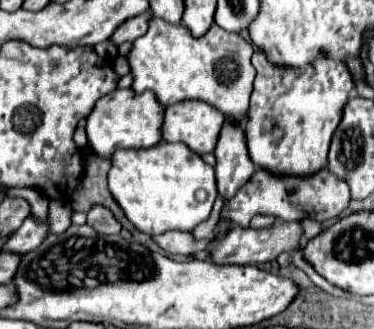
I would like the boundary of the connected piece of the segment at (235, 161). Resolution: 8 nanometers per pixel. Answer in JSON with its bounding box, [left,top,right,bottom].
[216,121,254,201]

